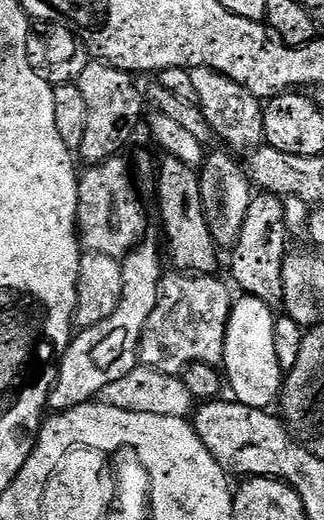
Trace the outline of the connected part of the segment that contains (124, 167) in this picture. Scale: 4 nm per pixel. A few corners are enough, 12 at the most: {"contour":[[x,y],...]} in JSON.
{"contour":[[121,157],[80,174],[77,228],[88,252],[124,259],[146,236]]}

